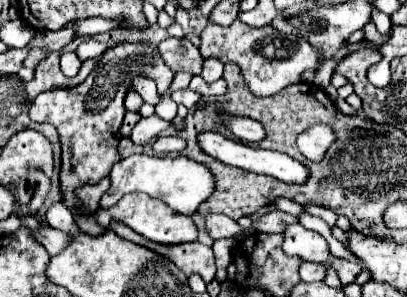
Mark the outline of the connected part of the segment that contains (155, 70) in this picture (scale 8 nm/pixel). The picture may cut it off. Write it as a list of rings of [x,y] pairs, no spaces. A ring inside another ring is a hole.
[[[119,44],[107,50],[101,58],[97,68],[89,74],[89,78],[79,84],[77,88],[49,90],[41,92],[31,108],[29,118],[35,122],[49,122],[57,128],[59,140],[61,140],[61,172],[59,172],[59,184],[61,184],[61,202],[71,210],[77,226],[95,236],[101,234],[103,228],[97,228],[97,218],[91,212],[83,212],[79,206],[79,198],[75,194],[77,188],[85,184],[97,184],[105,176],[109,176],[111,166],[121,160],[117,146],[121,140],[119,128],[125,116],[123,98],[127,90],[131,88],[131,78],[135,74],[143,74],[151,80],[155,80],[159,94],[169,88],[173,80],[173,72],[165,62],[159,58],[155,48],[151,44]]]

